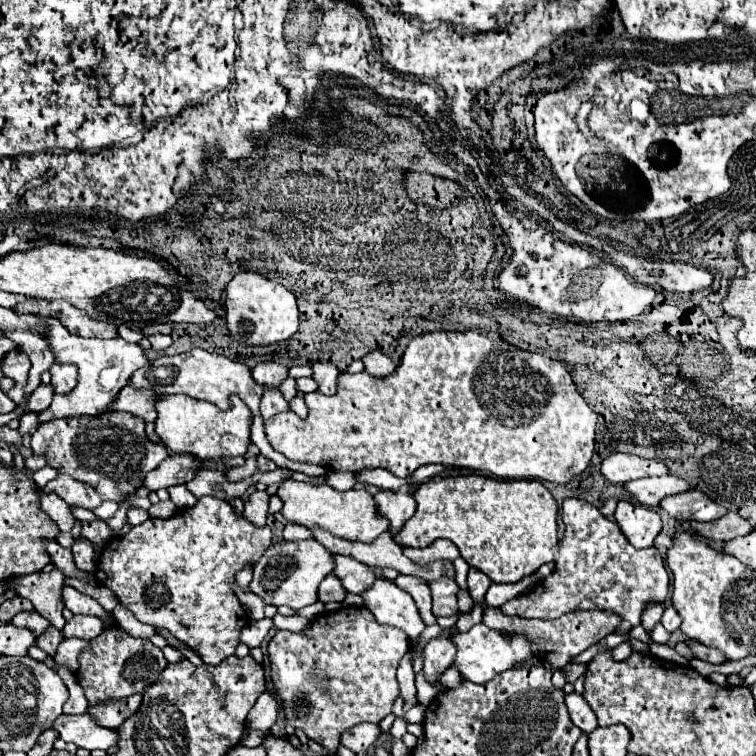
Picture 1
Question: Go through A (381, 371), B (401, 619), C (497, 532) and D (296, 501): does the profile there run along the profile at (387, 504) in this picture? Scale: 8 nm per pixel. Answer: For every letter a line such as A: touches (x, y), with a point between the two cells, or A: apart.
A: apart
B: apart
C: touches (414, 511)
D: touches (380, 514)

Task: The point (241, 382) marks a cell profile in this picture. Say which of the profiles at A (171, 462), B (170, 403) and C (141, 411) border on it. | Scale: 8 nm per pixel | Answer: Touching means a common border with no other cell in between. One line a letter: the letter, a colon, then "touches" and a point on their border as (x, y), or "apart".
A: apart
B: touches (212, 403)
C: touches (144, 389)

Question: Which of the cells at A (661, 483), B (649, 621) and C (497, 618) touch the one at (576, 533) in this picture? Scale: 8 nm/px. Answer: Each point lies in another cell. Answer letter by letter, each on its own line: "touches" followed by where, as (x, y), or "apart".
A: apart
B: touches (645, 609)
C: touches (563, 614)

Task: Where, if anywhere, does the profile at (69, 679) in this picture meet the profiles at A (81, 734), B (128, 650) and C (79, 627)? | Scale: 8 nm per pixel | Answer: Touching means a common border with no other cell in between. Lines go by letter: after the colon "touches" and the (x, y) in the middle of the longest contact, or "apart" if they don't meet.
A: touches (74, 714)
B: touches (82, 690)
C: apart

